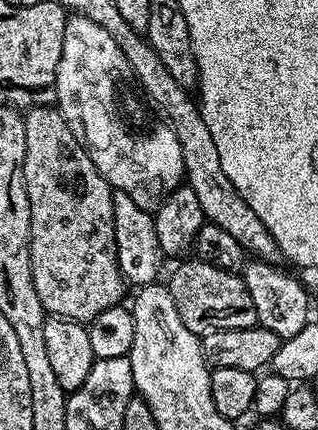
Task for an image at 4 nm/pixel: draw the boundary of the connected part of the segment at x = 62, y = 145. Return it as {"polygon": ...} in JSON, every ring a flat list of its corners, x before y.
{"polygon":[[32,107,24,113,24,126,26,127,26,159,24,160,24,182,30,199,30,267,34,275,34,291,38,291,38,299,42,303,45,314,54,317,69,317,71,321,87,323,94,320,102,311,121,304,125,299,124,287,126,280,119,269,118,255,116,254,115,227,114,227,114,192,106,178,94,167,88,157,88,150,83,144,78,143,78,137,72,134,69,118,65,117,56,107]]}

